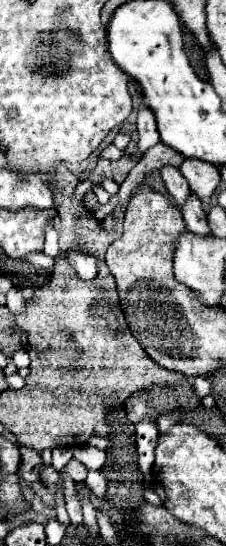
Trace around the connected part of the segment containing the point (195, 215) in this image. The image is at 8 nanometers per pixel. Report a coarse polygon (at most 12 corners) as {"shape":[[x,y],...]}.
{"shape":[[196,193],[182,207],[186,227],[198,235],[210,235],[206,213]]}

